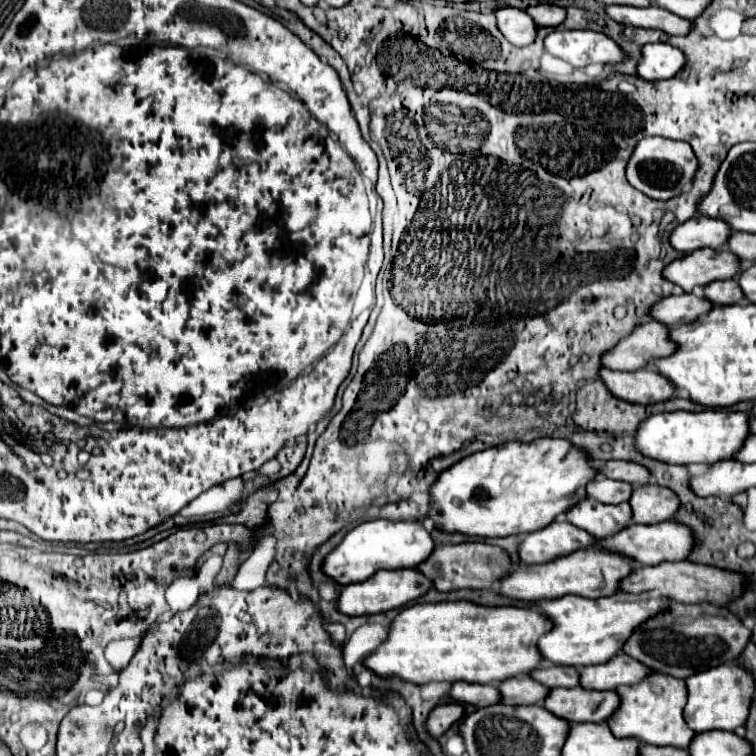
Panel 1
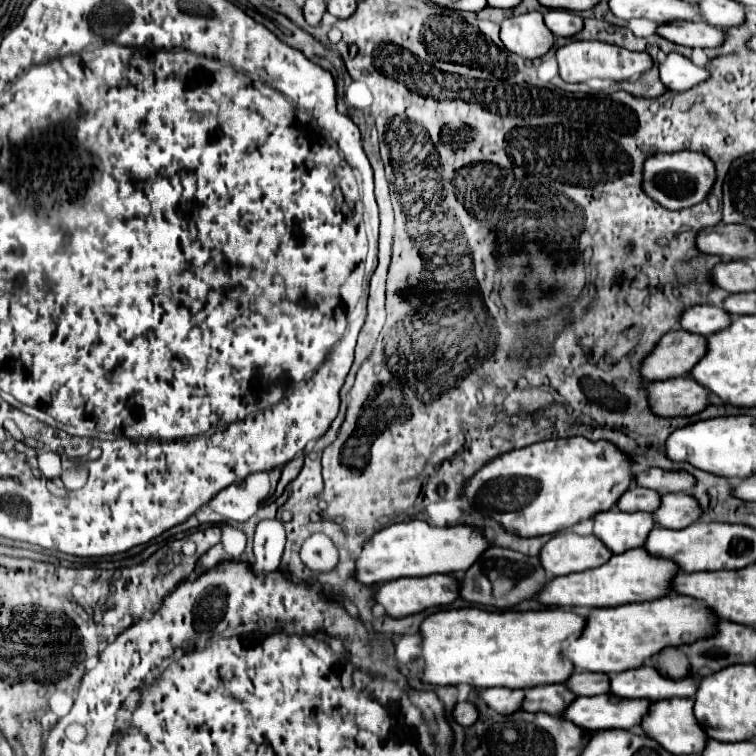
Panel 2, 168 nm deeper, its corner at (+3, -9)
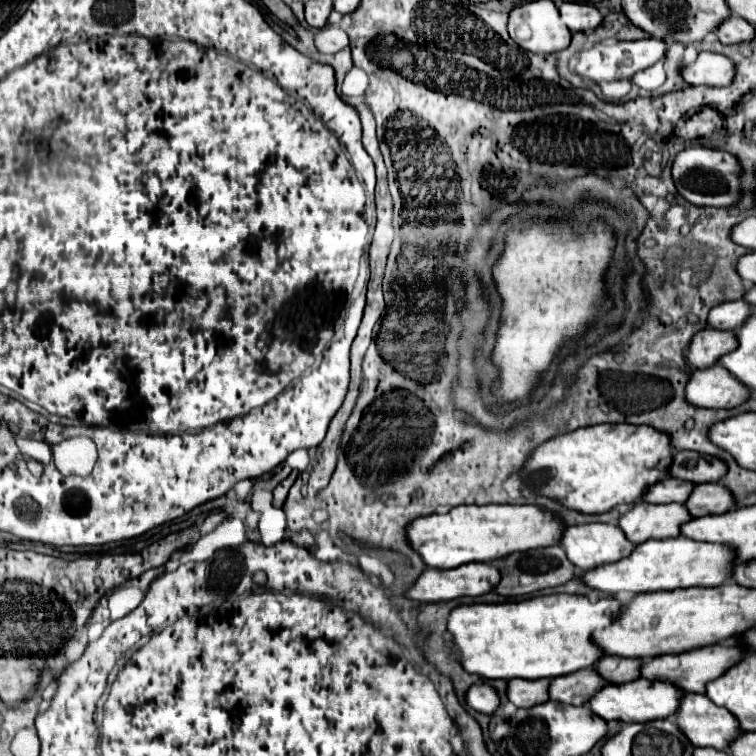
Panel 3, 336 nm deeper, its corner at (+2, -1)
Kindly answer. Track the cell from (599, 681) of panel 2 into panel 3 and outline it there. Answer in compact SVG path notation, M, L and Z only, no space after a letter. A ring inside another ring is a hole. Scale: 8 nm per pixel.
M602 656L592 670L596 670L608 684L624 684L630 680L640 678L640 664L644 660L632 660L632 658L618 658L618 656Z

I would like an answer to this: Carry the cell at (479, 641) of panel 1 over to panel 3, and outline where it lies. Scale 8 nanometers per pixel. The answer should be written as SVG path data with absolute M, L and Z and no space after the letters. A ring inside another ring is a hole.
M572 594L536 596L497 604L462 604L450 612L448 632L458 648L460 664L470 674L488 680L556 678L590 668L602 656L590 636L594 630L608 626L618 610L620 602L614 598L590 602L584 596Z

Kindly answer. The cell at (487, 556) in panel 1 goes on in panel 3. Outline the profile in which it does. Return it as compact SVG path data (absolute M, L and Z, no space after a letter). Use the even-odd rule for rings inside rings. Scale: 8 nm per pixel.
M546 546L546 548L526 550L526 552L514 552L498 562L500 562L498 568L502 570L502 582L494 588L494 592L500 596L524 596L550 586L560 586L572 580L576 574L576 568L568 562L562 546Z

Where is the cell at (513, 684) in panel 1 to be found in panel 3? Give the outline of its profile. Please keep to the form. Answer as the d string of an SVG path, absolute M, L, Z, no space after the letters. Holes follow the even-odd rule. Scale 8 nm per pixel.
M584 668L584 670L578 670L578 672L550 680L548 696L550 696L550 700L558 700L562 704L582 706L602 686L606 686L606 682L598 674L594 674L592 668Z

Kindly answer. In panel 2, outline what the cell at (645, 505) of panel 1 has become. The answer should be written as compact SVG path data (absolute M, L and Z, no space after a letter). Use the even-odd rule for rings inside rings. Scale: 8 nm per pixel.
M685 492L679 494L665 494L661 508L653 512L659 526L665 528L687 528L689 524L697 522L703 516L703 508L699 506L697 498Z

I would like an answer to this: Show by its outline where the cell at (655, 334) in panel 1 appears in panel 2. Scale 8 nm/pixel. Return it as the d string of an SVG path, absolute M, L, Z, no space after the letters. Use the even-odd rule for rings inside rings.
M687 330L669 332L661 338L661 344L645 358L641 374L647 380L669 380L689 376L689 370L707 354L705 338Z

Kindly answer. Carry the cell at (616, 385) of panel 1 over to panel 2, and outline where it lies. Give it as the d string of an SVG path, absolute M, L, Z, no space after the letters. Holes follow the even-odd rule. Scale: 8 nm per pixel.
M671 378L647 384L653 412L659 416L693 416L709 406L711 392L693 378Z

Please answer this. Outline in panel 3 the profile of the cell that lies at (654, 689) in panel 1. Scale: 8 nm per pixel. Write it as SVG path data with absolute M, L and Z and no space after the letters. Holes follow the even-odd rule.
M682 694L674 724L694 746L710 746L716 750L726 750L730 740L740 734L732 714L714 706L704 694Z

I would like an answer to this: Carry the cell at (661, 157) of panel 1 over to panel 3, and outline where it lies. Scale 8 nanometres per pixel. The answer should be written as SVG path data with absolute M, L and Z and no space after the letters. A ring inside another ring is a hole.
M688 146L680 150L672 162L672 180L678 194L696 206L732 206L740 198L738 160L722 150L704 146Z

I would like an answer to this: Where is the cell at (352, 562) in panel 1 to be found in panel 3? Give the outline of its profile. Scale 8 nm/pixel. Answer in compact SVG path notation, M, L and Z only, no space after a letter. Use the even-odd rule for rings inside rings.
M488 504L488 506L456 506L444 514L430 514L412 520L406 526L406 540L410 546L420 554L426 566L430 568L456 568L468 562L490 562L498 560L510 552L526 552L530 548L544 548L558 544L562 536L562 522L554 518L550 512L544 512L538 506L498 506L498 504Z

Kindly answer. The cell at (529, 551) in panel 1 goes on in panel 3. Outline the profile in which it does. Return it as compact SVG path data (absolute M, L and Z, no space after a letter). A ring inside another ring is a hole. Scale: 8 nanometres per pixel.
M580 524L562 532L560 546L578 570L592 570L598 564L616 562L632 552L634 544L626 540L614 524Z

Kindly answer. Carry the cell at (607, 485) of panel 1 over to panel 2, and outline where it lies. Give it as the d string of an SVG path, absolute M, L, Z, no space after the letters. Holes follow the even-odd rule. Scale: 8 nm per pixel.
M633 486L629 488L621 498L617 508L625 510L625 512L637 512L637 510L647 510L647 512L655 512L661 506L661 494L649 488L641 488L641 486Z

